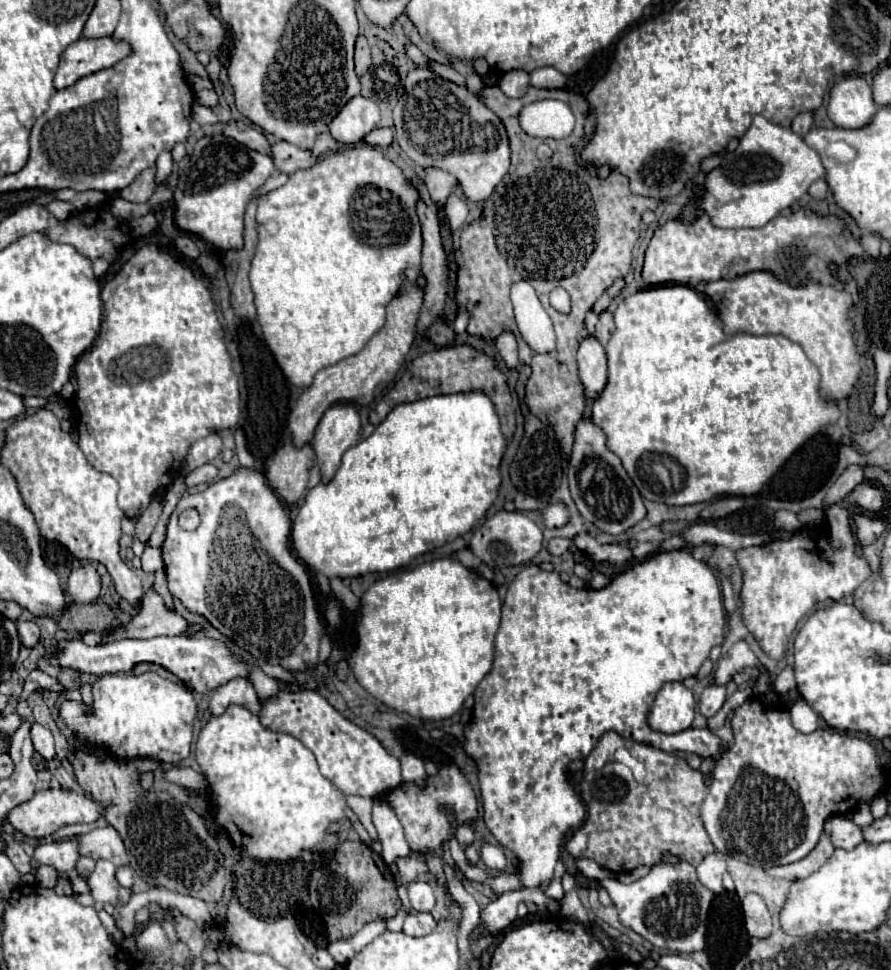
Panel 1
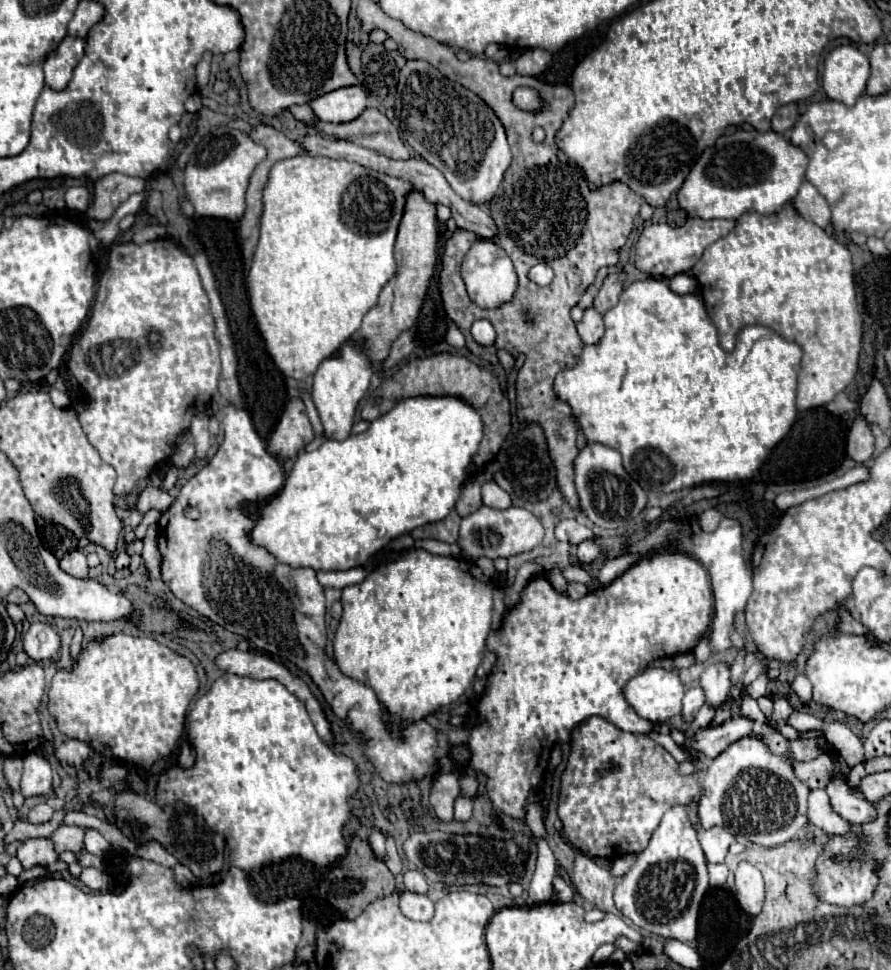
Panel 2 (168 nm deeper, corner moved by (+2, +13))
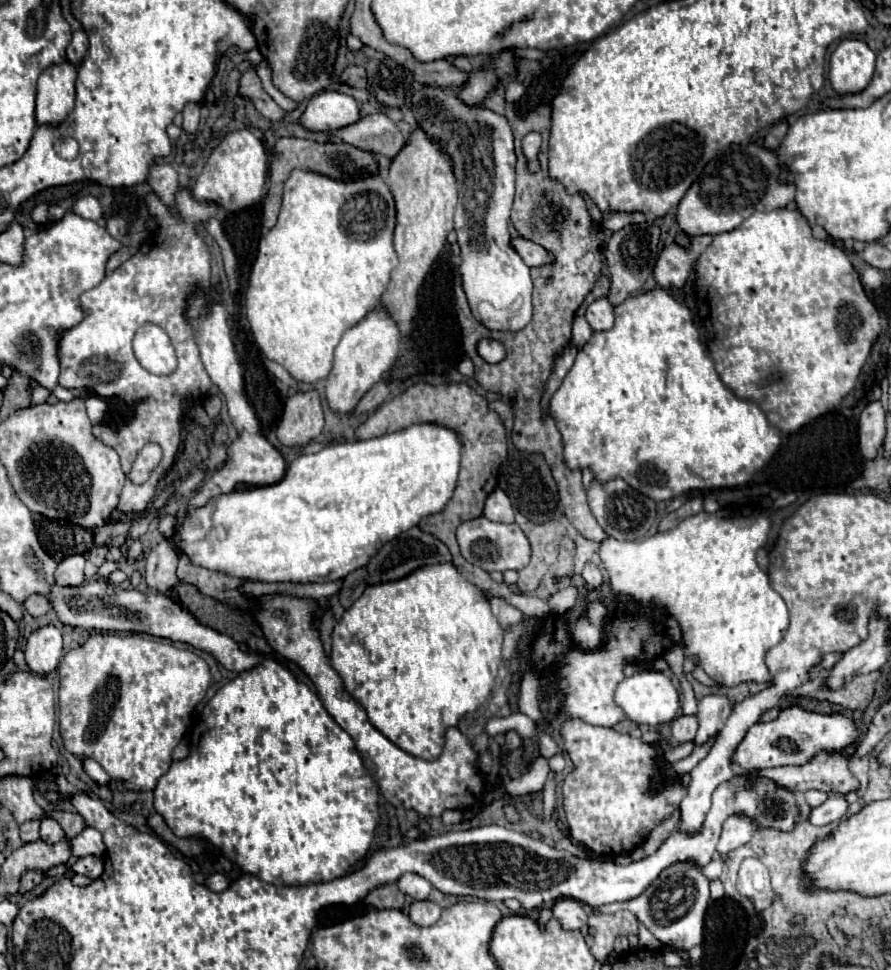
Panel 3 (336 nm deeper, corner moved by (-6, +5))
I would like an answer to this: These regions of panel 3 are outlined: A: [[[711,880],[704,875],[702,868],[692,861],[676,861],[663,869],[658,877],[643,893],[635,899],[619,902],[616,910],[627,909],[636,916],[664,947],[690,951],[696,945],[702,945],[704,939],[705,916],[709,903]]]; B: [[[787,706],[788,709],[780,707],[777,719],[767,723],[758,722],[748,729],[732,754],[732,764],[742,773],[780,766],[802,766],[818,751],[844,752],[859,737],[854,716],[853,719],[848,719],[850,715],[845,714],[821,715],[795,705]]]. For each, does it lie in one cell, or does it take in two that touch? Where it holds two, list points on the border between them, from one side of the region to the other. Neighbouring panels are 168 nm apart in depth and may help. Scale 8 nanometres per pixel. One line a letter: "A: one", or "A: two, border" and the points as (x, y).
A: one
B: one

